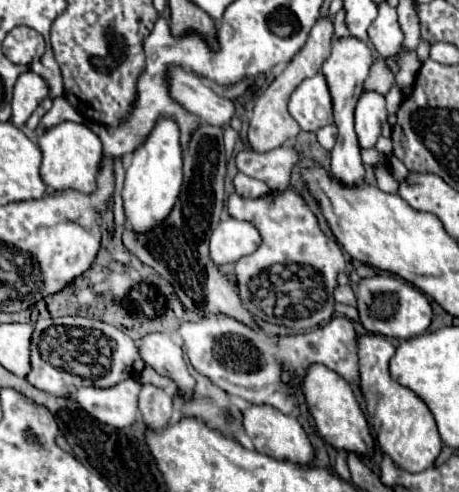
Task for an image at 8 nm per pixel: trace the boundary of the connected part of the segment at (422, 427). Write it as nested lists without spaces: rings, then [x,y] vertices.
[[[362,335],[358,339],[358,355],[360,355],[360,389],[368,407],[368,415],[372,419],[372,427],[376,433],[378,445],[390,455],[402,469],[418,473],[434,465],[442,439],[430,413],[428,405],[408,387],[400,385],[390,377],[388,363],[396,351],[390,339],[384,335]]]

